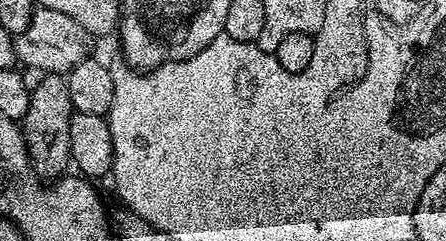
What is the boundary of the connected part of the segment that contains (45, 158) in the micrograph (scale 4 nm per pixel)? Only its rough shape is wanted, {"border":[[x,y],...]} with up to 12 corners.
{"border":[[45,73],[19,126],[34,175],[71,167],[69,84]]}

